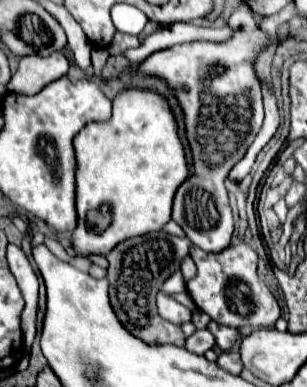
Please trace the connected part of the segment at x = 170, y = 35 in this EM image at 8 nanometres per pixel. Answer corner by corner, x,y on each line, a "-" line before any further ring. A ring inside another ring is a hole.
172,24
166,26
154,34
150,34
136,50
128,50
126,58
130,62
144,62
150,54
174,46
178,42
188,42
188,40
224,40
228,38
230,30
228,26
222,28
208,28
208,26
194,26
194,24

